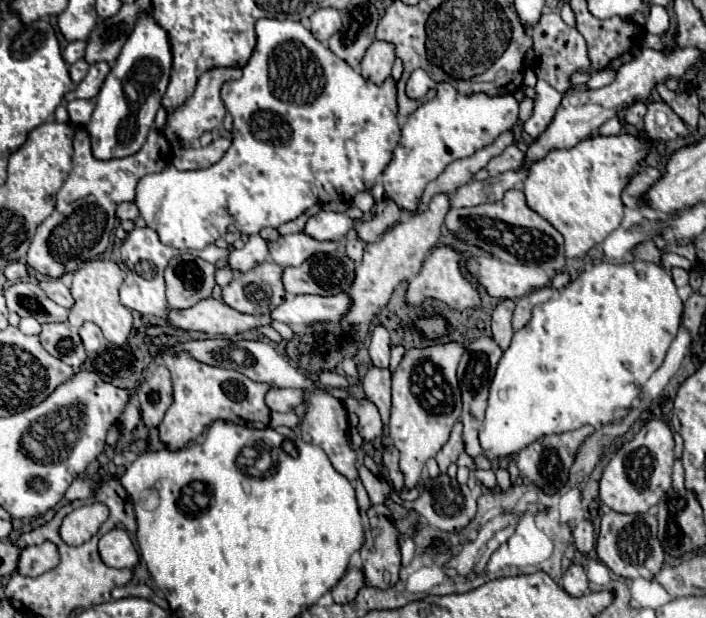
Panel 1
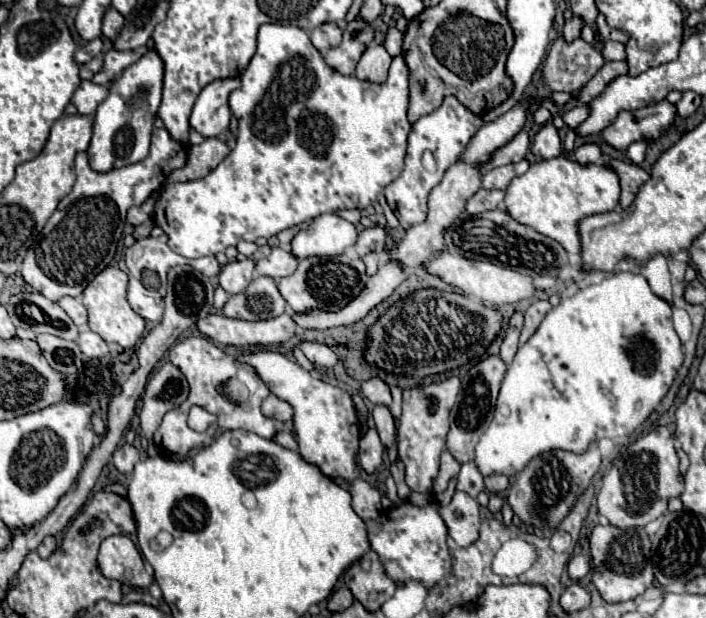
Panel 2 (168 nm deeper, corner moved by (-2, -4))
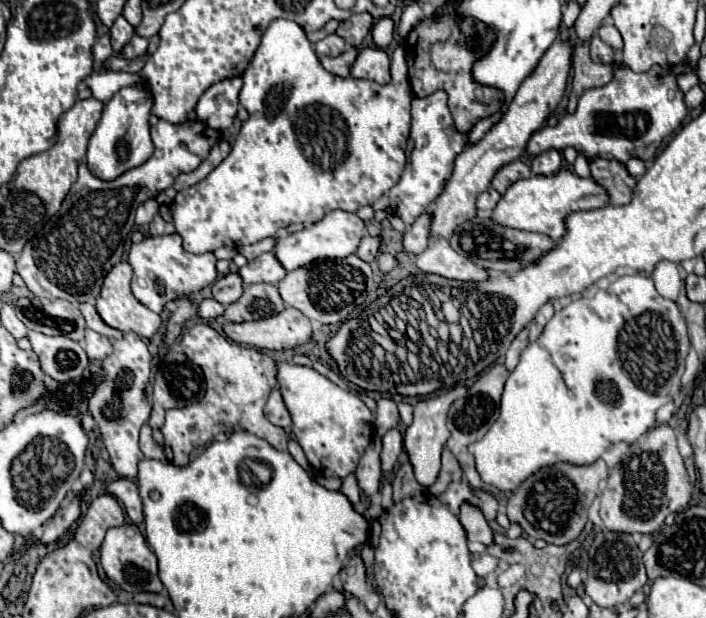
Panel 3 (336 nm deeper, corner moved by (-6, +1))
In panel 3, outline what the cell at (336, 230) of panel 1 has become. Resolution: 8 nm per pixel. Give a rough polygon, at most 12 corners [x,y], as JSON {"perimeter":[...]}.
{"perimeter":[[328,212],[280,236],[278,262],[290,272],[318,258],[354,254],[366,226]]}

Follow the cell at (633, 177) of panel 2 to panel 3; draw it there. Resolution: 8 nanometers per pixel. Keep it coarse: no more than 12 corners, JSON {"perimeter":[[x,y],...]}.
{"perimeter":[[594,158],[592,178],[610,204],[628,204],[636,180],[616,160]]}

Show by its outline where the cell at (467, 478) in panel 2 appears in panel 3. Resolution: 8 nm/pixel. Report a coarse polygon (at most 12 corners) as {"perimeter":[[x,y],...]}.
{"perimeter":[[466,480],[452,482],[438,496],[458,516],[464,502],[480,508]]}

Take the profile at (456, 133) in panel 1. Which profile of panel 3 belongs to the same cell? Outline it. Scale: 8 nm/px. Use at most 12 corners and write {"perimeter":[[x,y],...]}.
{"perimeter":[[412,96],[408,162],[388,192],[412,224],[442,194],[468,144],[448,96]]}

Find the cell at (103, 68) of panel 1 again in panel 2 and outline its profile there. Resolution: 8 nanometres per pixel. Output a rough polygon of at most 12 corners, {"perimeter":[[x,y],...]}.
{"perimeter":[[114,51],[104,55],[102,71],[92,83],[108,85],[138,61],[140,53]]}

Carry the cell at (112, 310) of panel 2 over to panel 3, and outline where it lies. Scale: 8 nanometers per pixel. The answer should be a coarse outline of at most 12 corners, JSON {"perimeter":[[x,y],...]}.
{"perimeter":[[132,266],[108,272],[96,302],[112,328],[152,338],[162,318],[130,292]]}

